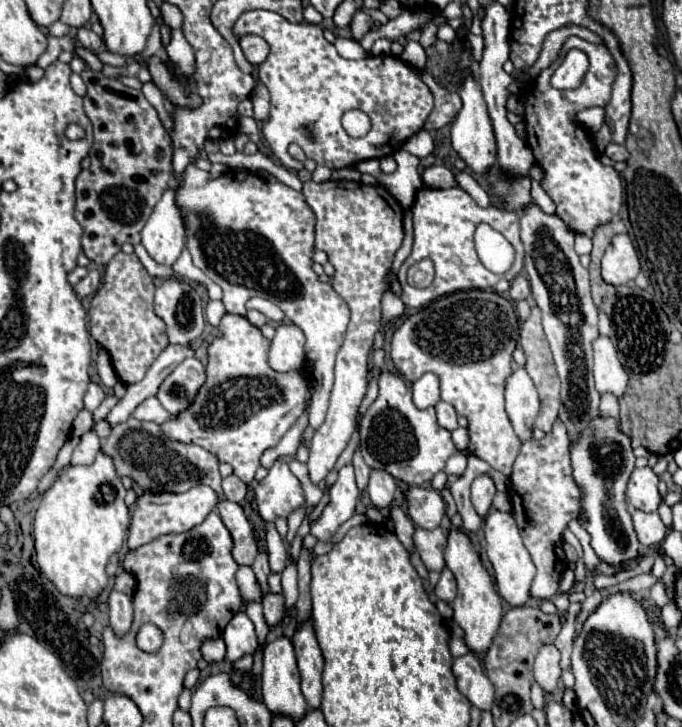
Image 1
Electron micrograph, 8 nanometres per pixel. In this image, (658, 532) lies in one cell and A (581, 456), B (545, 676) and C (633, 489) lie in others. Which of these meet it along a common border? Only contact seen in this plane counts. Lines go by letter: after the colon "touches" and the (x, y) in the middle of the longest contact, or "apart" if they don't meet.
A: touches (634, 529)
B: apart
C: touches (644, 511)

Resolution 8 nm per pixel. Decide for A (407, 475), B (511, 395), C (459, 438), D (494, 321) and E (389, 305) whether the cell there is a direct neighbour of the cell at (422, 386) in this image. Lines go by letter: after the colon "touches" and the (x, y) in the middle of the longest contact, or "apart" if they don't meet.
A: touches (414, 402)
B: apart
C: apart
D: touches (438, 379)
E: apart

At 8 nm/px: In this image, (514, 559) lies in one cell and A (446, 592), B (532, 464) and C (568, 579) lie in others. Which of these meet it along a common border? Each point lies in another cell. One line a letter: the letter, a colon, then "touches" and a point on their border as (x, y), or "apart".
A: apart
B: touches (527, 550)
C: apart

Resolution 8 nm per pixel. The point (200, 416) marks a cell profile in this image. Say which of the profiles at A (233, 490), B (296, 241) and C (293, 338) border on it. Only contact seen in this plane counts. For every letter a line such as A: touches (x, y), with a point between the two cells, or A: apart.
A: touches (239, 478)
B: touches (313, 367)
C: touches (280, 370)

